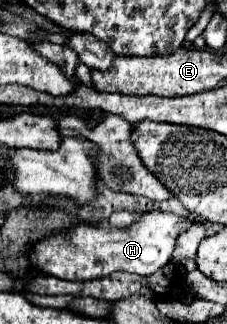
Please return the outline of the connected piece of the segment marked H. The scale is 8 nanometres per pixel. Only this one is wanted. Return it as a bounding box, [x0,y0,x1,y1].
[29,211,195,281]

